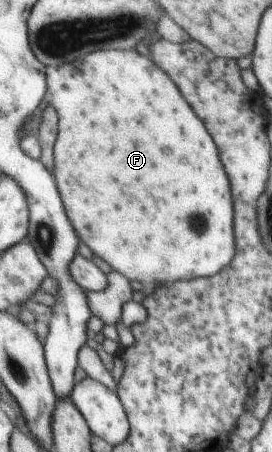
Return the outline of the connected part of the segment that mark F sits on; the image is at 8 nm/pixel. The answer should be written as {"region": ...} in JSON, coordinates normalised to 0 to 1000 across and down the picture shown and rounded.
{"region":[[[390,108],[335,115],[272,137],[232,142],[210,150],[169,148],[173,230],[206,241],[213,254],[213,296],[199,319],[199,376],[195,389],[221,425],[221,438],[243,465],[250,487],[265,491],[272,509],[324,549],[368,566],[397,588],[415,593],[478,624],[518,624],[537,637],[610,631],[654,622],[699,622],[801,606],[838,588],[868,562],[868,533],[860,527],[860,449],[846,416],[846,398],[824,381],[809,354],[801,325],[750,272],[721,257],[717,246],[691,230],[673,208],[654,199],[647,184],[588,155],[551,126],[507,117],[500,108],[441,111]]]}

